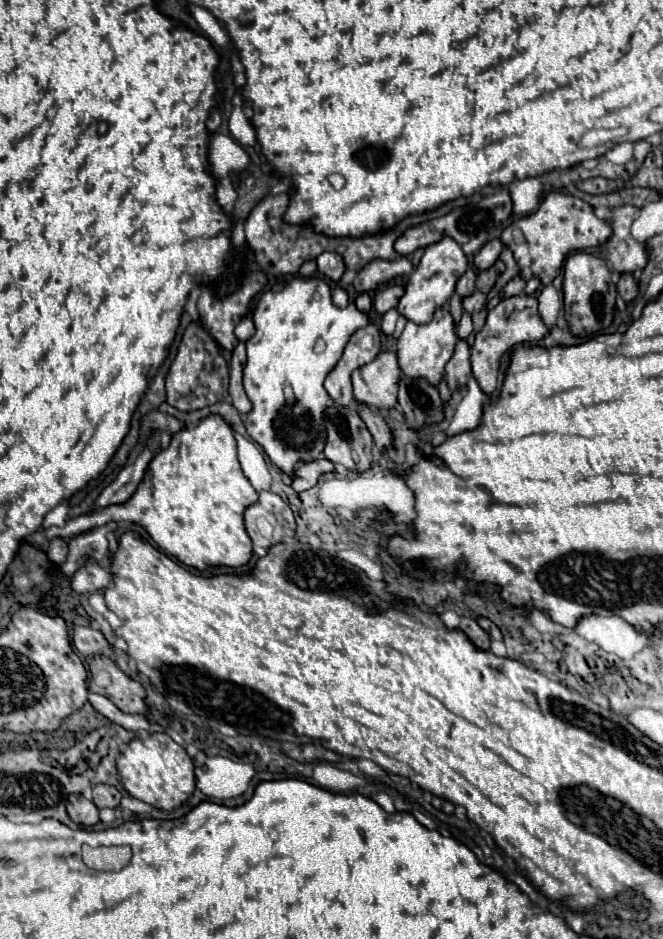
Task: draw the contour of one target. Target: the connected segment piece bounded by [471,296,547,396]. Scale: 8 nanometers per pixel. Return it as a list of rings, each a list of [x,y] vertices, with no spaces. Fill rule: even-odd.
[[[513,296],[507,300],[501,300],[493,310],[489,310],[487,322],[481,332],[475,336],[475,344],[471,348],[471,366],[473,376],[479,382],[481,390],[491,396],[497,390],[497,378],[499,378],[499,366],[501,356],[511,350],[517,344],[529,344],[539,342],[547,334],[547,328],[537,312],[537,300],[533,296]]]

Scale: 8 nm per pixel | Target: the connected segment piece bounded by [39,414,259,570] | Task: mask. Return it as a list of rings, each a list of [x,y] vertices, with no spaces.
[[[211,414],[195,428],[185,428],[171,438],[169,448],[151,460],[145,480],[125,504],[83,514],[69,520],[65,528],[51,527],[39,536],[42,542],[49,542],[54,537],[73,538],[101,524],[127,520],[143,526],[163,552],[189,568],[241,568],[253,556],[243,512],[247,506],[255,504],[257,498],[259,494],[239,466],[233,430],[219,414]]]

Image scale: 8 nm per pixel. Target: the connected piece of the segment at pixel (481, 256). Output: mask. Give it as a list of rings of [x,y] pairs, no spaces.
[[[491,240],[491,242],[487,242],[487,244],[475,254],[475,258],[473,258],[475,268],[481,270],[481,272],[483,272],[483,270],[489,270],[489,268],[497,262],[501,250],[503,250],[501,240]]]

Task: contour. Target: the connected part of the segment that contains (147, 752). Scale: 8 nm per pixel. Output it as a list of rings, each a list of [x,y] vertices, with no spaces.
[[[152,733],[146,740],[133,738],[127,744],[127,750],[121,752],[117,760],[117,770],[121,774],[125,790],[133,798],[161,810],[173,810],[181,806],[195,790],[193,760],[187,756],[183,746],[179,746],[165,733]]]

